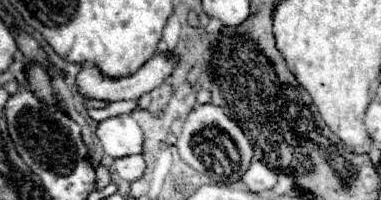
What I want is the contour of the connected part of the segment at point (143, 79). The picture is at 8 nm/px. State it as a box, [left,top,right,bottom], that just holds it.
[77,53,177,101]

